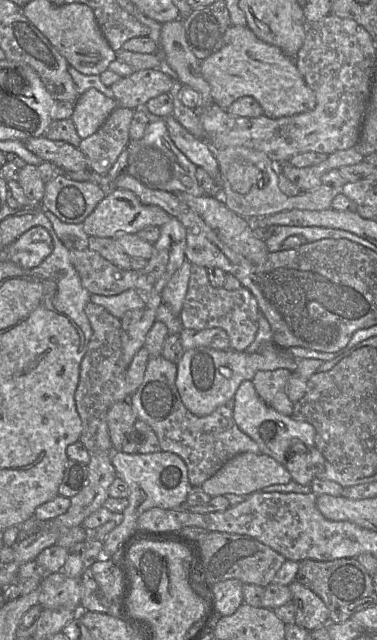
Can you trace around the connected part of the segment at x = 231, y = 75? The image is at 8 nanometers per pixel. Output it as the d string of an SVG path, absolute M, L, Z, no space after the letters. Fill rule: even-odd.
M247 25L229 26L220 49L200 63L202 76L211 87L213 104L224 110L245 96L253 97L264 115L273 119L308 112L316 105L316 96L299 72L295 59L260 40Z

